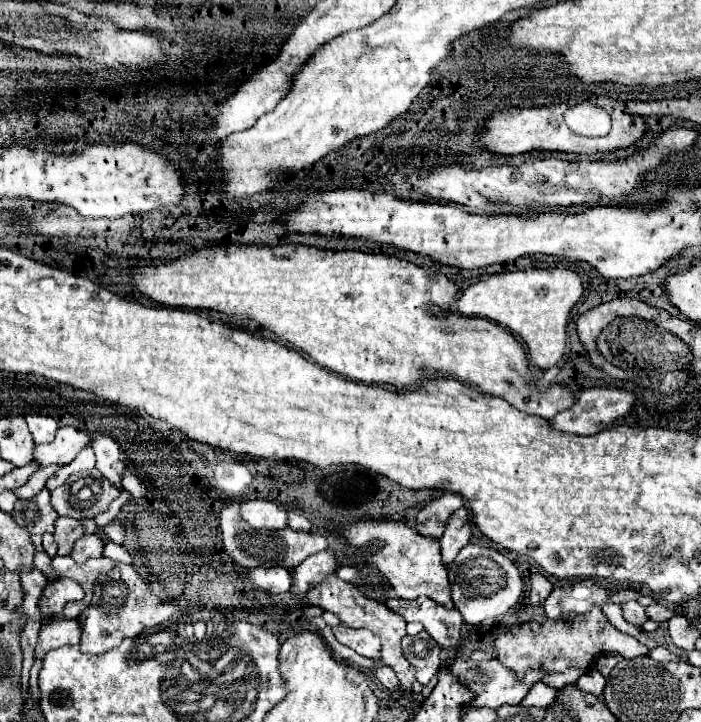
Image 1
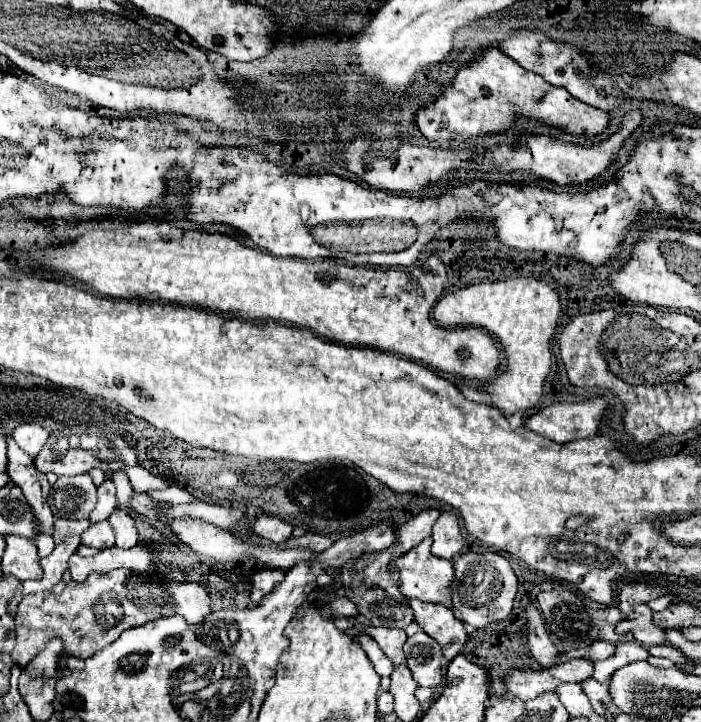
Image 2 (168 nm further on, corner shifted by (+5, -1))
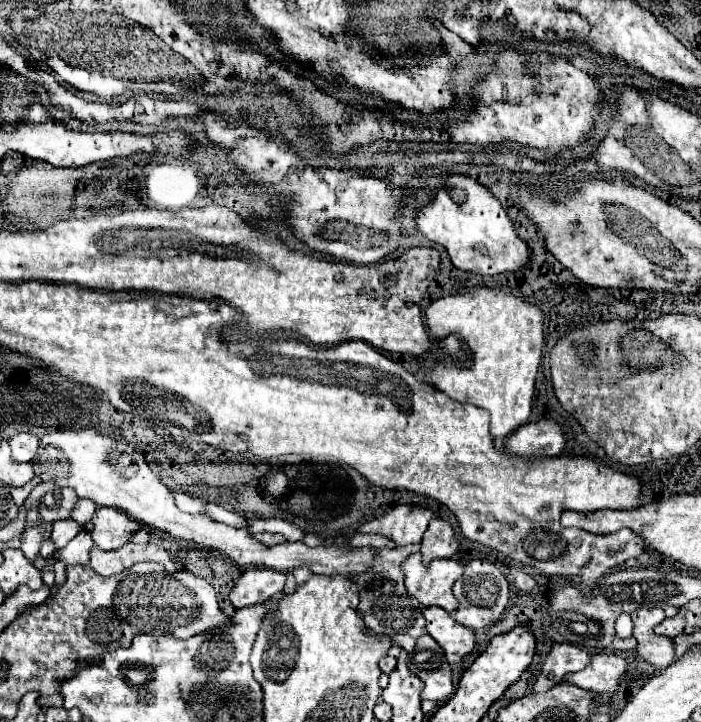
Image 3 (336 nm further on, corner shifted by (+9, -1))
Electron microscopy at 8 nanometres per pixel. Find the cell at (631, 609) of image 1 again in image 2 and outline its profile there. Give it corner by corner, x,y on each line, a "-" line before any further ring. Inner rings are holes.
638,604
634,608
634,618
630,620
630,630
634,634
634,640
640,644
648,644
648,646
660,646
660,644
668,644
666,634
662,628
658,628
652,622
652,610
646,604

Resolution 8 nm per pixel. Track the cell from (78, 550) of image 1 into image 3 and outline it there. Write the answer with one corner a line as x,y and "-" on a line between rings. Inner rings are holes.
98,508
92,516
92,530
90,536
94,544
102,550
116,550
128,542
130,534
140,530
142,526
130,516
122,514
114,508

